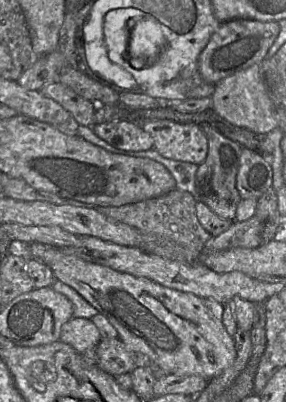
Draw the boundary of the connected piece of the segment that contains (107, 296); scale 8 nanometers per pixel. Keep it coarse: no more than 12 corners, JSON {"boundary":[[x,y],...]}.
{"boundary":[[33,242],[164,374],[211,380],[236,358],[224,304]]}

